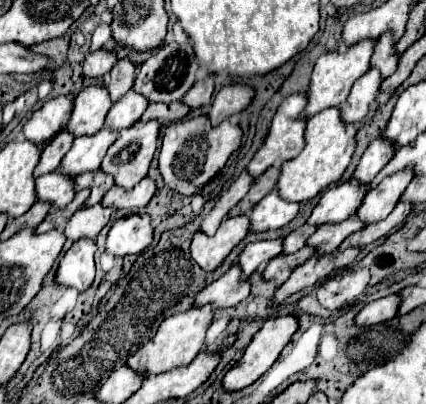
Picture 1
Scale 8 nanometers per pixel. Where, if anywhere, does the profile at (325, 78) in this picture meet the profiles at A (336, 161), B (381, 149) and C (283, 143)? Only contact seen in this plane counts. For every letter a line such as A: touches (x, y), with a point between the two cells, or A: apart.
A: touches (321, 111)
B: apart
C: touches (303, 108)

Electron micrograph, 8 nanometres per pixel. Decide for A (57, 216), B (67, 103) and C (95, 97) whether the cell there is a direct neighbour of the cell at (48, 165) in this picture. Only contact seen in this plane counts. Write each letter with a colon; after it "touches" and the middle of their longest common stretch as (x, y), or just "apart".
A: apart
B: touches (53, 136)
C: touches (70, 131)

